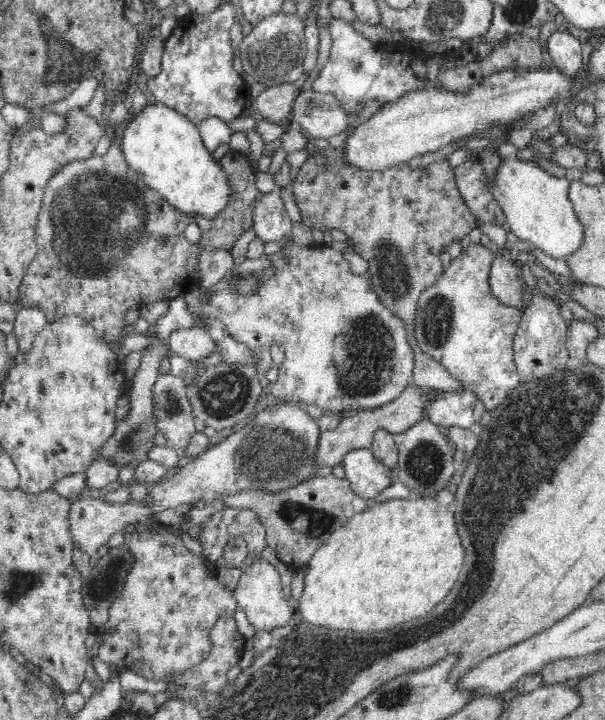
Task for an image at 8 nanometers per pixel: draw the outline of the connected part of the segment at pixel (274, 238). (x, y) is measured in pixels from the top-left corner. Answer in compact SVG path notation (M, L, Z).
M273 190L255 204L252 217L254 234L262 242L278 242L290 235L292 221L286 213L282 195Z

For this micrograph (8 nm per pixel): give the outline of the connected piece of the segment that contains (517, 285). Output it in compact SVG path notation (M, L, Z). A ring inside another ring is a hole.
M495 257L489 272L489 289L502 303L523 310L522 279L514 260Z

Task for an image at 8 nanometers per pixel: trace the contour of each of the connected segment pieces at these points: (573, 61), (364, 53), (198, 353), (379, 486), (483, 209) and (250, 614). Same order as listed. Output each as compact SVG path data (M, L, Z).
M556 30L548 38L548 54L558 63L562 73L573 73L582 62L582 46L580 40L570 32Z
M332 18L330 22L332 48L327 63L314 80L313 89L324 93L336 93L348 116L356 118L364 108L375 107L376 102L393 101L412 87L421 87L430 80L424 60L408 52L400 52L398 46L384 46L368 41L362 31L356 31L346 20Z
M204 327L175 330L168 336L168 343L172 354L183 356L192 363L207 362L216 352L216 341L212 339L209 328Z
M372 448L348 451L342 459L345 479L362 499L370 500L392 484L394 470L387 468L374 456Z
M466 159L453 168L455 182L470 212L480 222L502 225L505 214L484 184L482 169L477 161Z
M263 558L254 561L240 576L240 582L234 590L237 606L240 606L246 613L247 619L257 630L267 630L271 632L273 628L284 626L290 621L293 614L288 601L282 594L282 584L278 570L270 562Z

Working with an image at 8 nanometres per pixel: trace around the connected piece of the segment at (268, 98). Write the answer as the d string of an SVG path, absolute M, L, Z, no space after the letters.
M283 82L279 85L266 87L254 101L254 109L261 118L276 124L290 122L295 95L299 84Z

